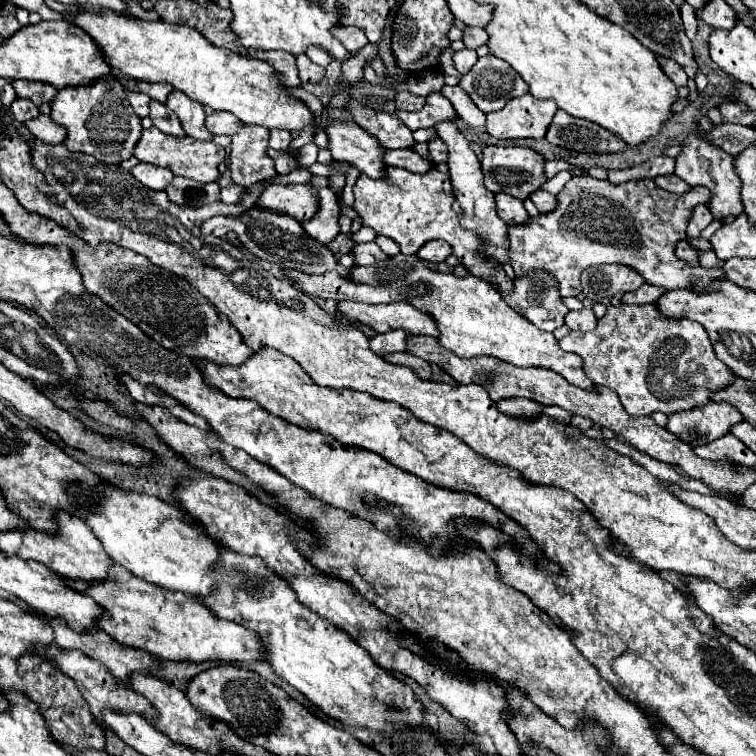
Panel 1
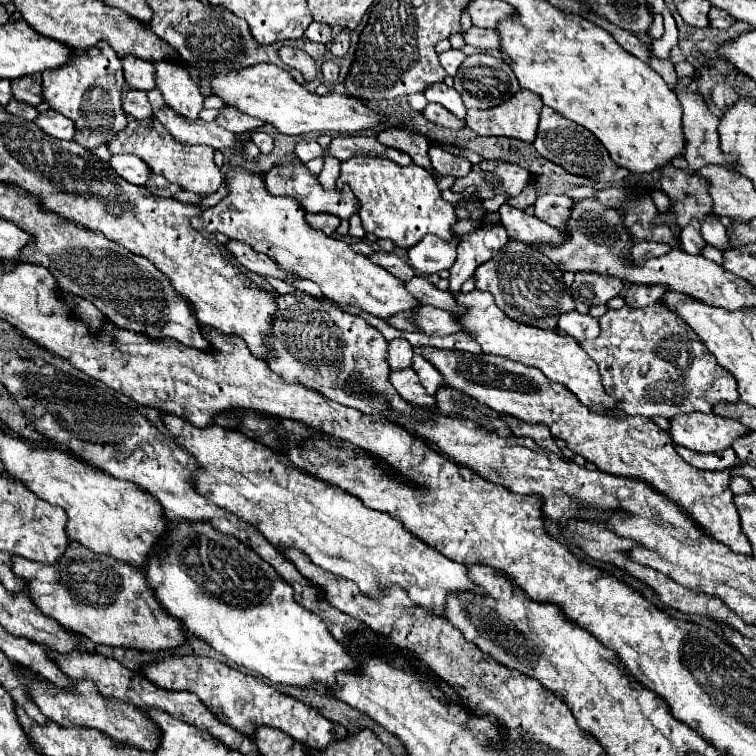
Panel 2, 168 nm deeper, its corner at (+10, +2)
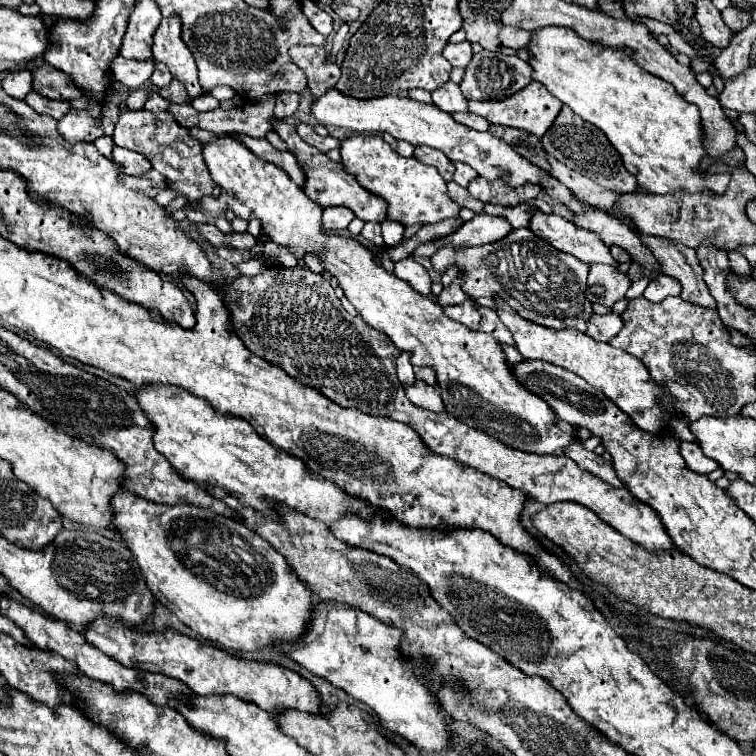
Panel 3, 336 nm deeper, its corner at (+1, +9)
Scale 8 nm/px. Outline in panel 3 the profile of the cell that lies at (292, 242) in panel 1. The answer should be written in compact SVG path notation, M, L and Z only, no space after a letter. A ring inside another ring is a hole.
M219 134L217 140L205 142L203 158L211 178L223 192L219 198L205 198L191 206L211 216L223 216L225 210L233 210L235 216L243 220L259 218L263 232L269 234L275 244L289 246L297 260L303 260L305 252L317 254L327 272L337 276L347 300L359 310L367 324L385 332L399 350L409 352L411 364L435 370L437 386L441 388L441 398L449 414L515 450L531 454L561 454L577 440L577 428L559 420L545 400L529 392L513 376L507 356L493 336L471 332L463 324L449 320L431 298L419 294L381 266L377 268L373 254L357 240L325 236L321 232L321 206L309 200L281 168L255 156L241 140L229 134Z

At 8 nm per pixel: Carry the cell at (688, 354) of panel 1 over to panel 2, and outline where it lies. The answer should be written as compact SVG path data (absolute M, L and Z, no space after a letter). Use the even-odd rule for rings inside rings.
M662 303L634 309L624 305L622 309L608 309L600 319L600 335L592 341L582 341L580 347L596 361L600 367L600 379L608 395L616 399L618 409L626 415L644 415L644 417L674 417L680 413L690 411L702 411L712 413L712 407L716 403L728 401L734 403L738 399L736 381L734 377L718 367L712 353L704 347L700 337L670 309L666 309Z

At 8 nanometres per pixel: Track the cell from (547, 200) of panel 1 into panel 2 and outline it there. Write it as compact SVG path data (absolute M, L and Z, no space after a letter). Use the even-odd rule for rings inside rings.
M540 195L534 203L534 215L538 219L542 219L544 223L556 227L556 229L564 229L566 221L570 217L570 207L572 207L572 199L566 195Z

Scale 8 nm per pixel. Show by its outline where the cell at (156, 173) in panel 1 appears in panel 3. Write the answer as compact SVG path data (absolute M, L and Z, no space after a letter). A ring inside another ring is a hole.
M115 146L113 154L111 154L111 160L121 168L123 174L145 174L145 172L151 170L151 164L143 154L131 152L127 148Z

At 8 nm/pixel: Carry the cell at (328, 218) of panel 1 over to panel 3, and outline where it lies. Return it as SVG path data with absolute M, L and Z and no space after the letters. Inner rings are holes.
M331 206L331 208L323 210L323 226L331 232L345 230L353 218L355 218L353 212L343 206Z

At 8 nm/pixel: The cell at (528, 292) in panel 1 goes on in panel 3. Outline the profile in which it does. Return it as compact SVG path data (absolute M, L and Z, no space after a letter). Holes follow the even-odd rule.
M529 228L513 230L503 240L485 246L469 246L459 250L441 248L441 252L431 258L431 266L437 274L443 274L447 268L455 266L463 278L463 292L473 300L497 294L525 320L553 330L573 328L587 332L587 320L593 314L591 302L585 298L589 266L573 260L573 256L565 252L557 252L557 248L545 244L539 236L533 236Z

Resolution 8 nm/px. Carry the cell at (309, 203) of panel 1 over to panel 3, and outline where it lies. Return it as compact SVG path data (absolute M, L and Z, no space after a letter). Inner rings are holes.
M271 116L271 126L273 126L273 132L277 132L289 146L289 152L297 158L297 162L303 166L305 174L307 174L307 180L305 180L305 188L303 192L317 204L321 204L321 208L329 208L329 206L345 206L349 210L355 212L355 216L363 222L377 222L381 224L385 218L387 218L387 204L385 200L381 200L379 196L371 194L371 192L365 192L365 188L361 188L357 184L357 180L347 174L341 164L333 162L327 154L319 152L317 148L309 146L307 142L303 142L299 138L299 134L295 132L293 124L289 124L287 120L279 120L275 116Z

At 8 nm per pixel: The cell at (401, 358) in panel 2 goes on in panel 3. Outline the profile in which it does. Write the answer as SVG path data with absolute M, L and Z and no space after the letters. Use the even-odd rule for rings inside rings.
M403 352L397 358L397 378L401 384L415 384L415 374L413 374L413 364L409 362L409 354Z

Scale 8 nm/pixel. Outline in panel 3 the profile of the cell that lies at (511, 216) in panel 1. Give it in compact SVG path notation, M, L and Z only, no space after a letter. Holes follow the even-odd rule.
M537 212L531 220L531 230L557 250L567 252L585 264L609 264L613 268L619 266L595 232L577 228L573 222L567 222L561 216Z

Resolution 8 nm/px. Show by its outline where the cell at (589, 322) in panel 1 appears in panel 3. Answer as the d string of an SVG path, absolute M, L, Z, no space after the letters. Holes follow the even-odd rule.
M593 314L589 318L589 330L587 334L593 338L593 340L599 340L599 342L609 342L613 336L617 336L617 332L621 332L623 328L623 322L621 322L621 316L617 314L607 314L607 316L597 316Z

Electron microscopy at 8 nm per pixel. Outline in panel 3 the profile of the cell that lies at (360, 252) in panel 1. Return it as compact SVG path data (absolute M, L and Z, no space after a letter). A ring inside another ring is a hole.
M411 256L395 264L395 274L401 280L413 284L413 288L417 288L417 292L421 292L425 296L431 294L431 278L429 278L429 272L419 262L415 262Z

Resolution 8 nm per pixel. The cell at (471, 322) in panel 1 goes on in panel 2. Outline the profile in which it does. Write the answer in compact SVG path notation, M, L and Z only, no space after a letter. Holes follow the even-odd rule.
M470 291L470 293L454 293L456 303L460 303L460 307L466 309L466 313L456 313L456 323L460 323L462 331L472 337L484 353L492 353L492 355L502 355L508 357L512 361L520 361L532 367L542 369L542 373L556 381L566 385L572 393L576 393L576 397L590 407L592 411L604 411L610 413L616 409L616 401L606 395L604 387L600 385L600 375L598 375L598 365L588 357L586 351L582 351L582 347L578 345L576 339L572 337L560 337L554 331L544 331L538 327L528 327L522 323L516 323L512 319L508 319L508 315L504 315L492 295L488 295L488 291Z

